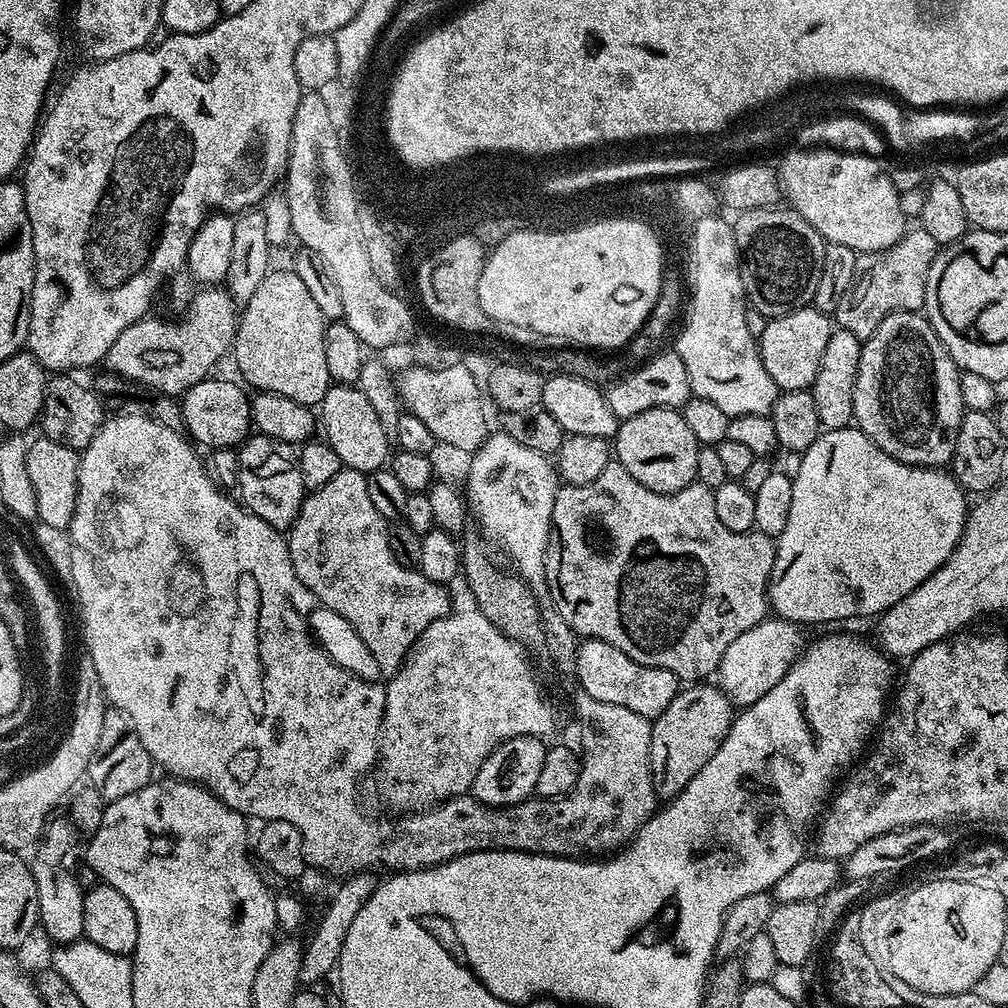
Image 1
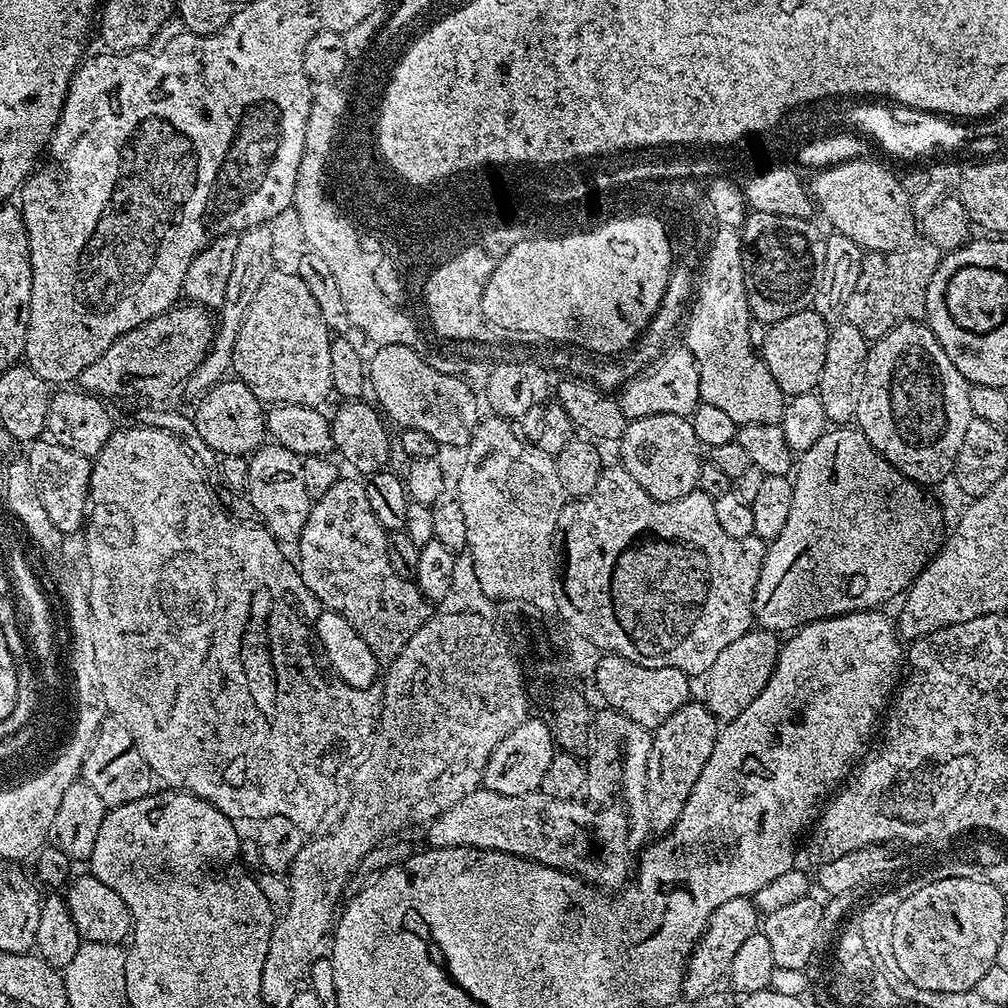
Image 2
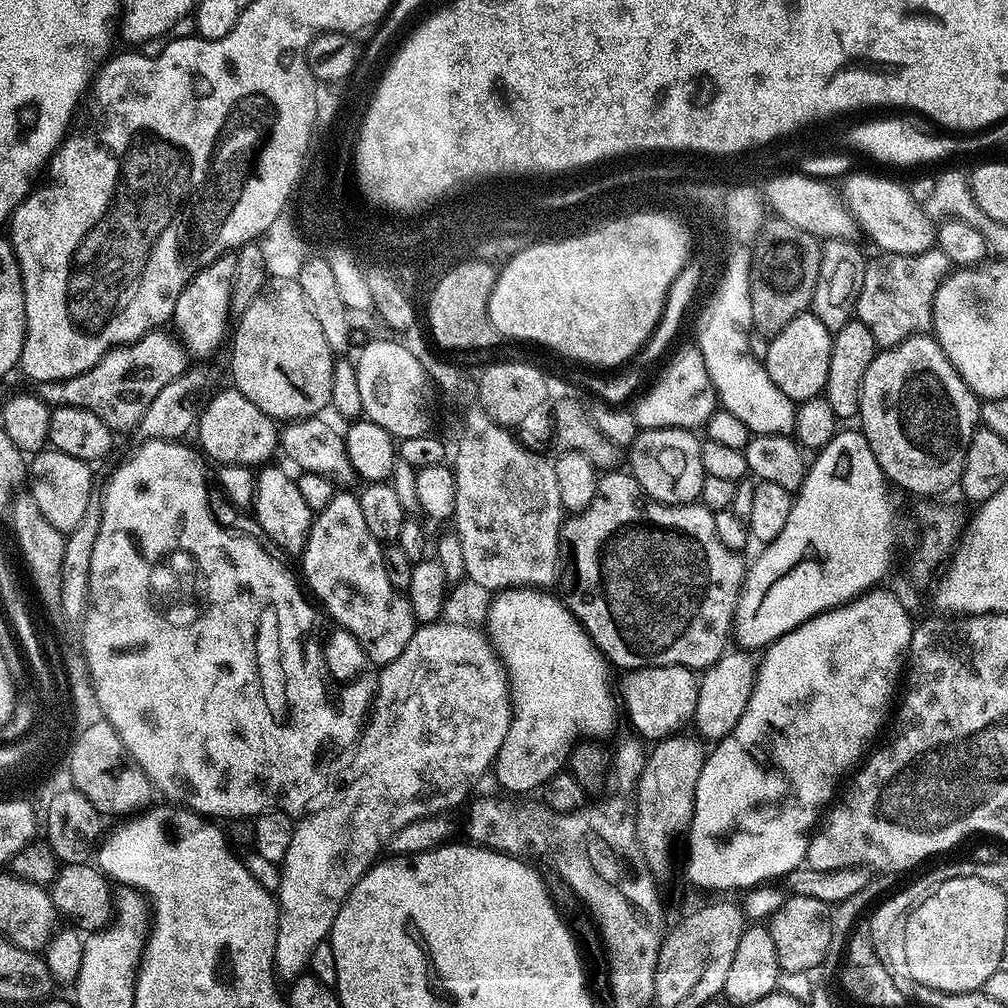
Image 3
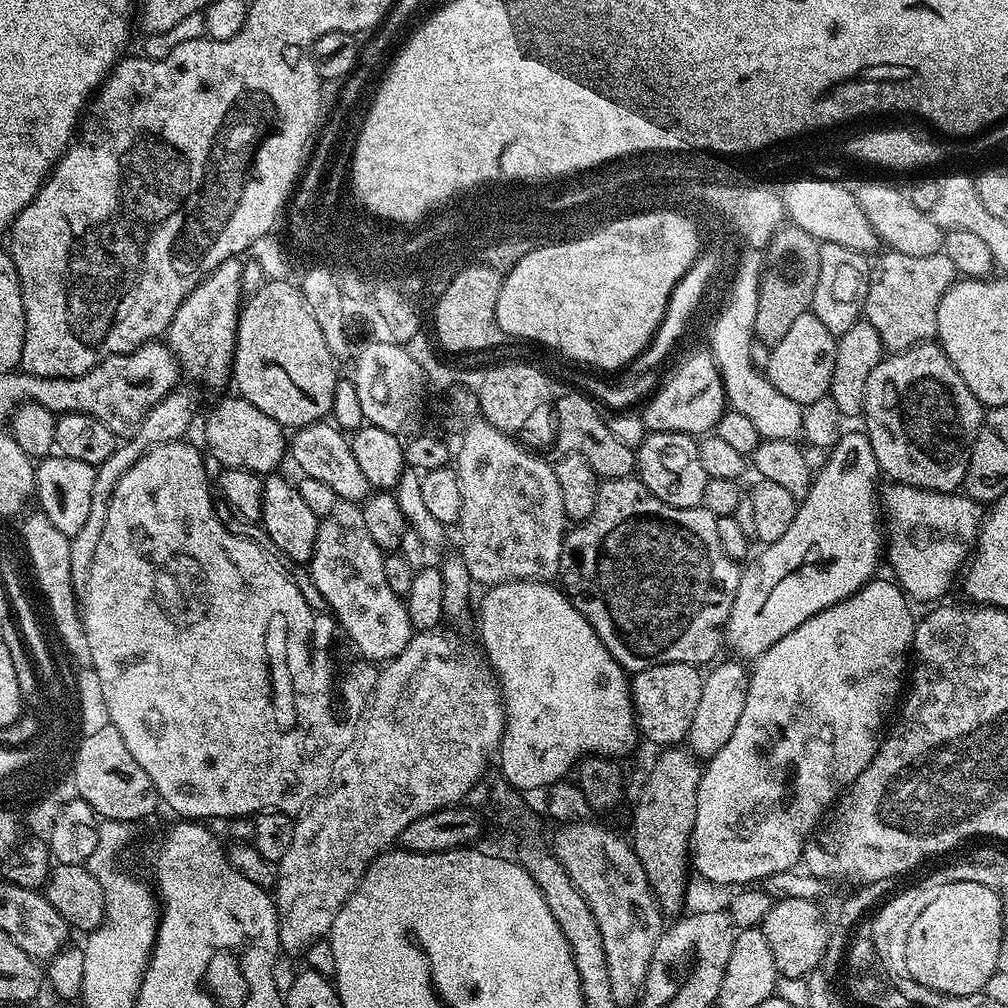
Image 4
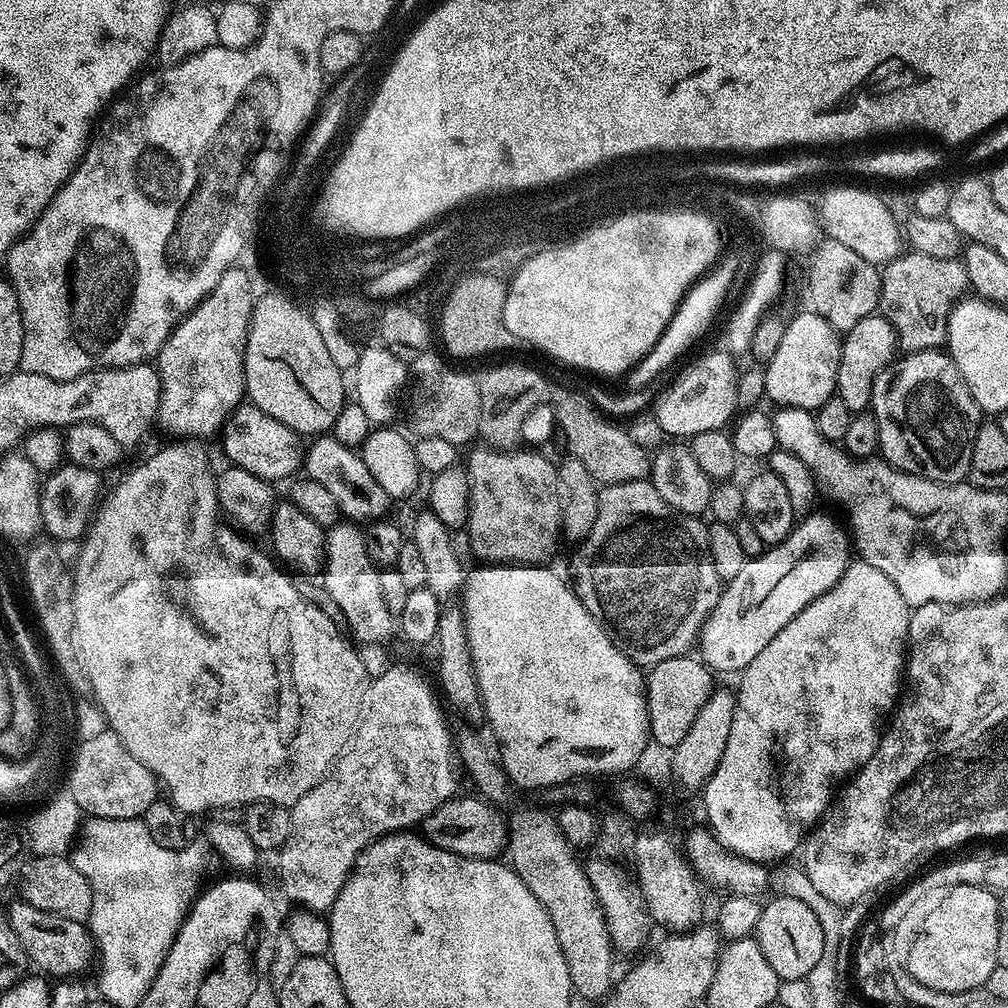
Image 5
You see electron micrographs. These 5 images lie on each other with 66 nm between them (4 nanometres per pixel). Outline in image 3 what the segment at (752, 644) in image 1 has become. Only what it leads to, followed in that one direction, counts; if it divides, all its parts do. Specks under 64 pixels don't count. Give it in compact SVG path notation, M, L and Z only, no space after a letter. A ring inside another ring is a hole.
M748 650L732 651L725 651L719 660L703 669L698 680L700 689L698 690L698 706L694 725L696 724L697 728L695 731L705 741L709 740L708 742L722 739L726 734L730 734L730 730L734 730L734 726L738 726L738 718L742 718L746 710L746 702L750 702L750 694L756 685L757 657L752 657L755 655Z

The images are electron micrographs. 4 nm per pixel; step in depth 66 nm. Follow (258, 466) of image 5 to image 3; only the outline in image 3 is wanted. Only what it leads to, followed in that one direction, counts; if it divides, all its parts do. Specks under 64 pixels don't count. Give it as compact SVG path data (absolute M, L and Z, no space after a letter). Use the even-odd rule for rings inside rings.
M228 386L212 401L203 405L198 419L200 444L198 448L209 461L217 460L217 465L242 464L245 466L264 466L275 452L278 452L280 434L277 421L271 416L262 414L246 394L242 394L234 386Z

